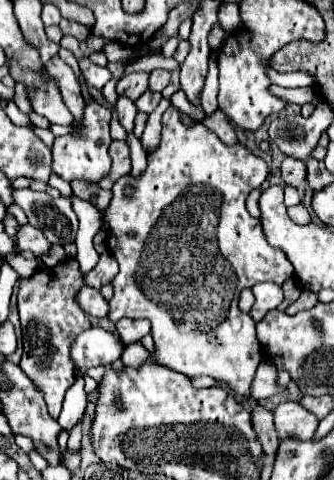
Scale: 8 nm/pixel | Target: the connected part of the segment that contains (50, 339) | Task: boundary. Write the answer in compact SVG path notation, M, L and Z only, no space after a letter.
M65 258L53 268L39 268L31 278L21 278L17 304L23 328L23 358L19 362L21 370L35 382L43 392L47 410L51 418L57 420L67 388L75 382L73 364L69 364L69 348L73 336L89 328L89 316L77 304L77 292L83 280L79 264L75 258Z

